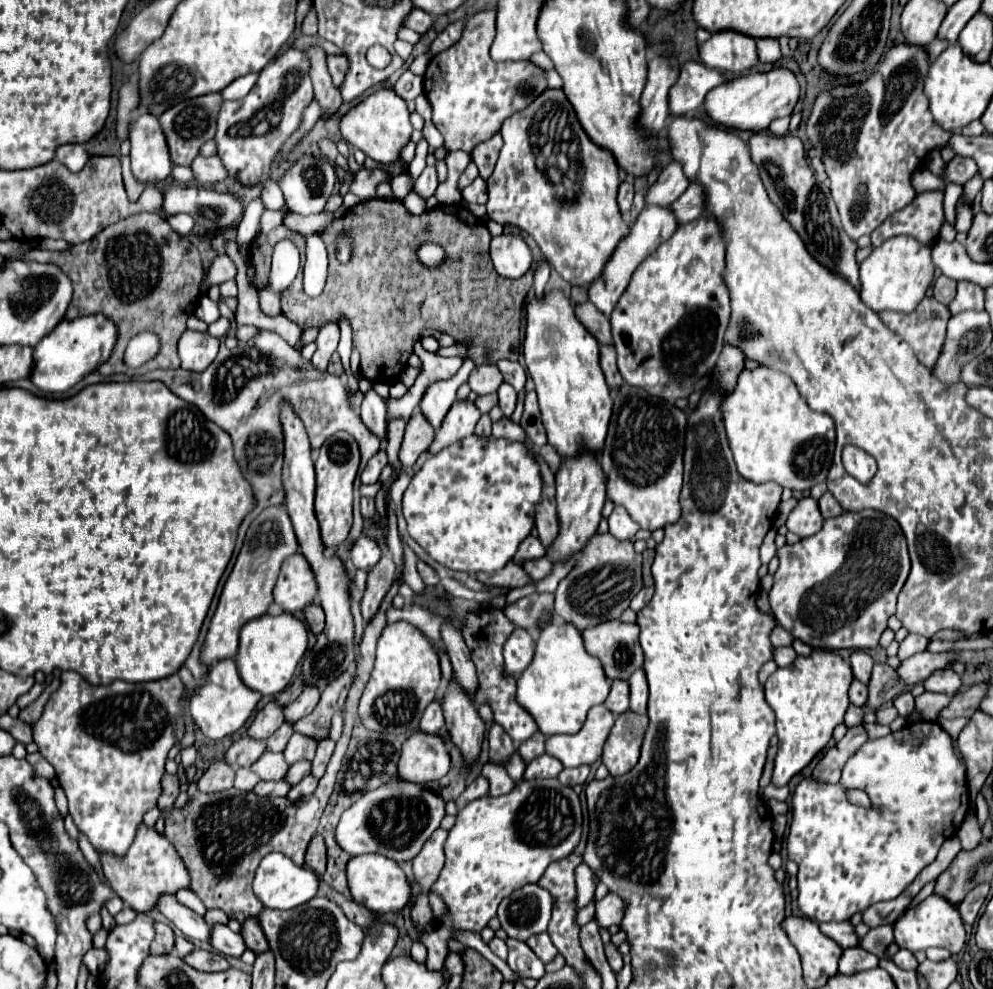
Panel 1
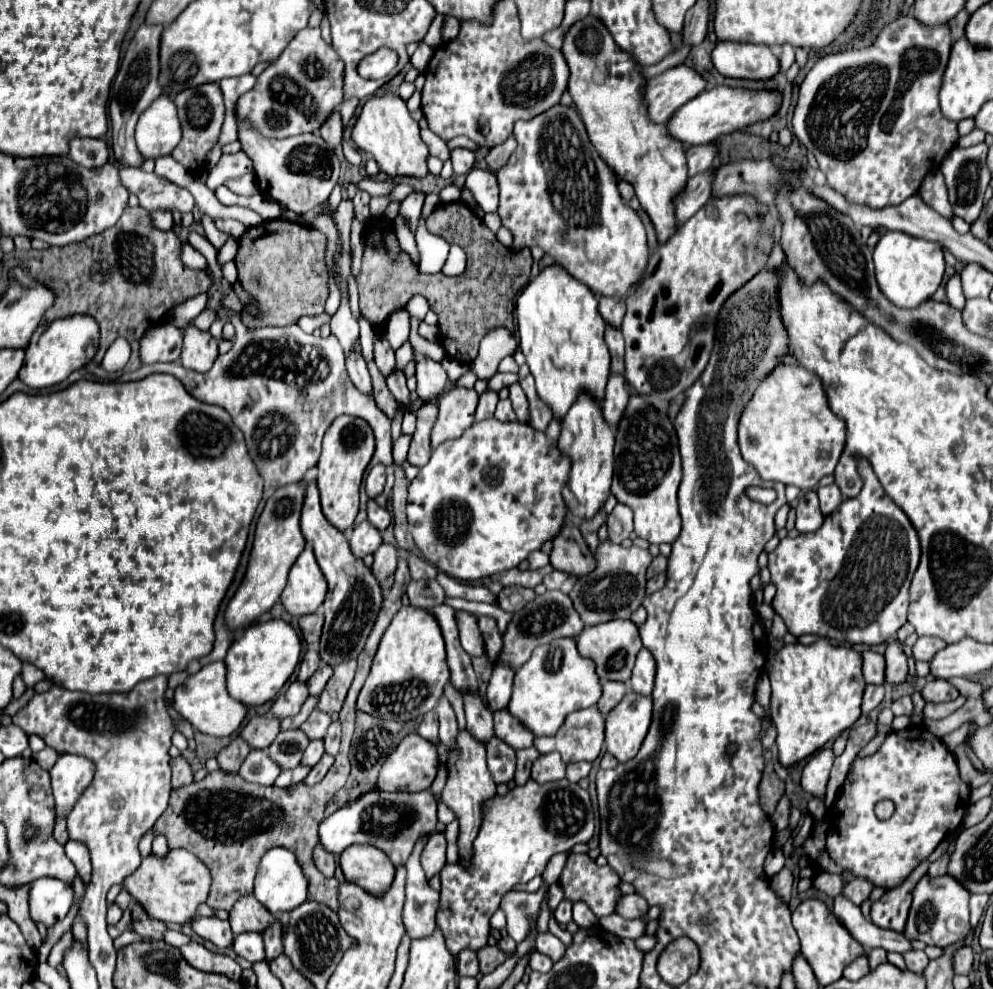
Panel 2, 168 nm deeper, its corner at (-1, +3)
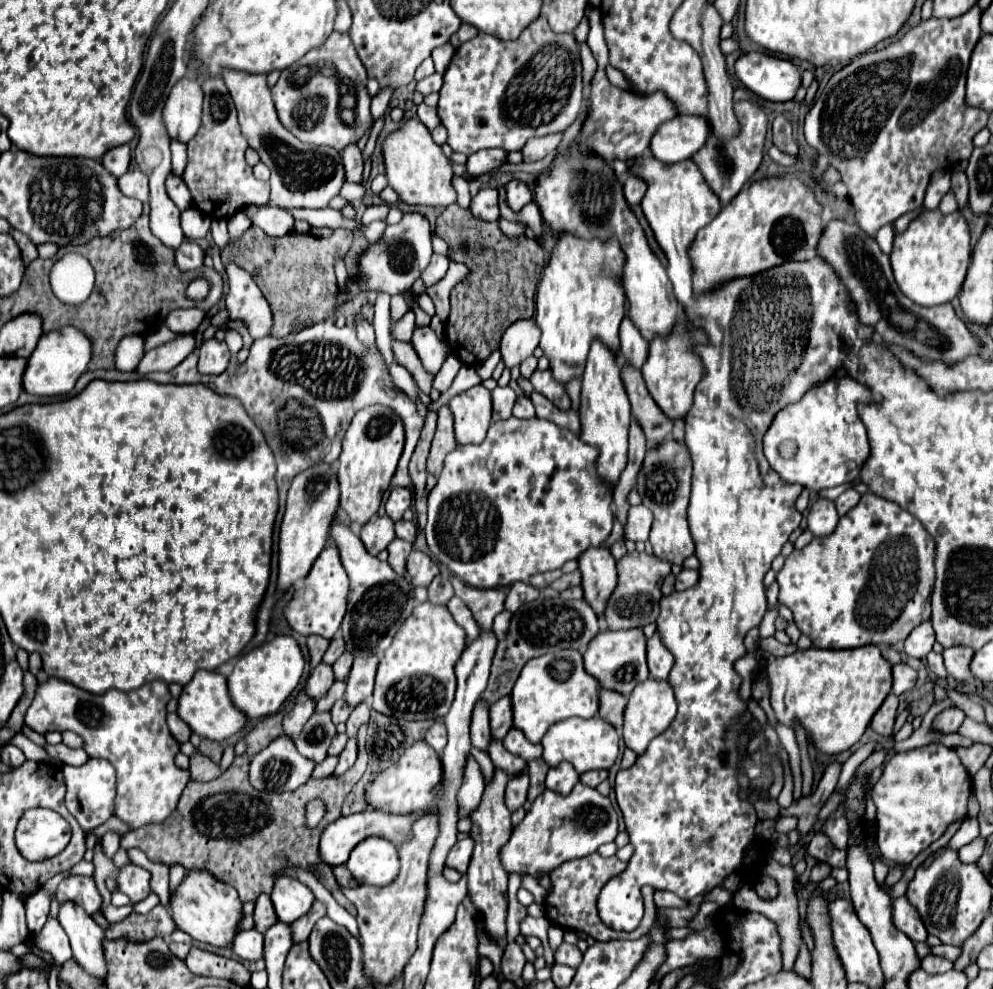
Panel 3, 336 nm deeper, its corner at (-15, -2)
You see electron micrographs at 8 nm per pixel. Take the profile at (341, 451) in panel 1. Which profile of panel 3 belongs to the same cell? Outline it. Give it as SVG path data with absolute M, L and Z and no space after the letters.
M364 407L362 411L356 413L356 417L352 419L344 441L342 441L342 453L338 459L338 483L340 483L340 509L346 511L348 519L352 523L358 525L366 525L380 507L382 495L390 485L390 479L396 471L396 463L402 455L402 447L404 447L404 427L400 423L400 417L394 415L392 411L388 411L388 407Z

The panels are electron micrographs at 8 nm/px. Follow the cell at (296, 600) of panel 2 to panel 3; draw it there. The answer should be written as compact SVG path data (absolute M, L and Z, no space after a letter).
M326 547L314 561L302 587L296 589L294 599L284 609L284 615L294 631L302 635L314 633L314 635L332 639L334 633L340 629L340 623L346 611L346 597L348 597L348 575L340 563L336 547Z

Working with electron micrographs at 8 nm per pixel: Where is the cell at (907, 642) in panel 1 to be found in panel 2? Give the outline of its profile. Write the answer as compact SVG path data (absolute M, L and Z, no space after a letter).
M922 636L922 638L918 638L918 642L916 642L916 646L912 648L912 652L914 652L914 658L916 658L916 660L928 662L928 660L934 658L934 654L936 654L938 650L942 650L944 646L946 646L946 642L938 640L938 638Z

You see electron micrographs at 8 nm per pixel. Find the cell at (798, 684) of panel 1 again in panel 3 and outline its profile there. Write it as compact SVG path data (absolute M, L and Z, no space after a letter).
M872 645L858 649L810 647L786 657L776 657L766 671L772 687L770 703L778 721L786 727L798 721L816 751L826 755L842 753L860 741L892 687L890 663L884 661L880 649Z

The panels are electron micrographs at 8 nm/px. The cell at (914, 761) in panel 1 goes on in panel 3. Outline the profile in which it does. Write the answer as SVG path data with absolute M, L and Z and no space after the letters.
M932 743L906 753L896 753L884 767L870 797L876 805L876 843L886 859L912 863L918 853L938 841L952 823L968 817L972 777L956 751Z

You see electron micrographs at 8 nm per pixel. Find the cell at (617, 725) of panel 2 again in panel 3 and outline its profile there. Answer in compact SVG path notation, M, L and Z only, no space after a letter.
M646 679L628 697L628 705L624 711L624 743L626 743L626 747L632 749L636 755L642 755L646 751L648 743L656 735L660 735L662 731L666 731L670 727L674 717L676 717L676 699L674 699L674 693L672 693L672 687L668 685L668 681L656 683L656 679Z

